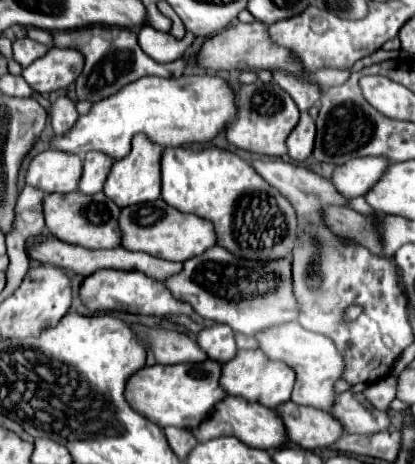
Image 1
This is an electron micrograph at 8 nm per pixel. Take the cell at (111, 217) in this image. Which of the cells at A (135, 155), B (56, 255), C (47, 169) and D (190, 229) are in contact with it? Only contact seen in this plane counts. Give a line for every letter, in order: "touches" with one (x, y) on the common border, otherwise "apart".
A: touches (111, 200)
B: touches (81, 245)
C: touches (59, 194)
D: touches (120, 228)

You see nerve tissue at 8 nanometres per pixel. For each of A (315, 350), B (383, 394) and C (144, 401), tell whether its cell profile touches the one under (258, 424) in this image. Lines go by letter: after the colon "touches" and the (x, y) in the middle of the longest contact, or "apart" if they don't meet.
A: apart
B: apart
C: touches (210, 414)

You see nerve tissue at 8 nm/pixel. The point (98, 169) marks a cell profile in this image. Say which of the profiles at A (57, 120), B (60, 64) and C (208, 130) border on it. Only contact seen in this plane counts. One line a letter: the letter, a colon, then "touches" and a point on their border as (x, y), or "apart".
A: apart
B: apart
C: touches (99, 153)

